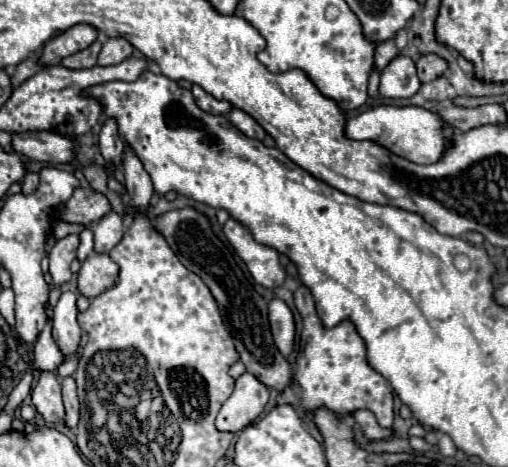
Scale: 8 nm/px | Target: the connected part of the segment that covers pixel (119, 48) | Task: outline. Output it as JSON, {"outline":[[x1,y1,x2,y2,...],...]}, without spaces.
{"outline":[[115,37,115,39,105,39,103,49,97,57,97,65,107,67,107,65,117,65,123,59,127,59,129,55,133,55,133,45,123,39,123,37]]}

